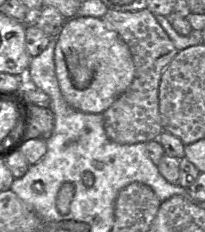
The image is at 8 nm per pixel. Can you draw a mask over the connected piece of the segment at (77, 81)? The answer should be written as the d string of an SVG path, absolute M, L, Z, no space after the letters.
M100 17L66 19L54 51L56 76L66 103L84 113L103 113L124 93L134 79L129 47Z

